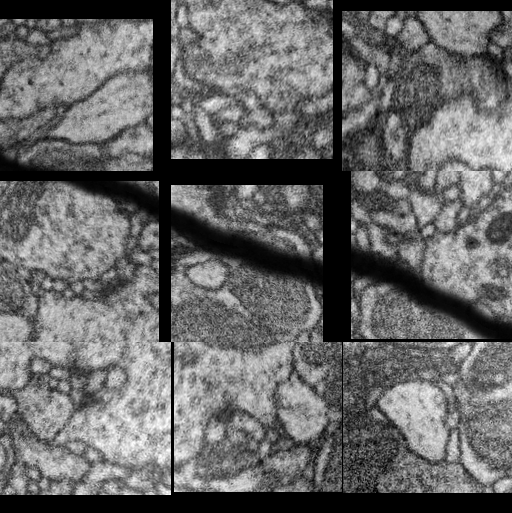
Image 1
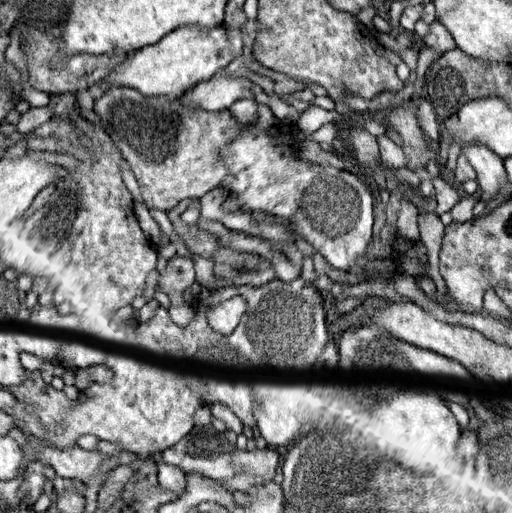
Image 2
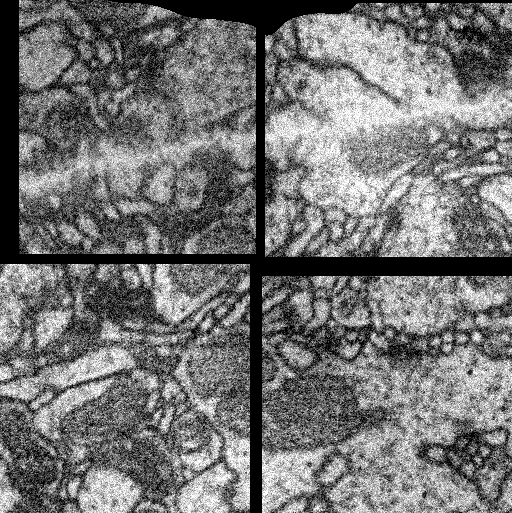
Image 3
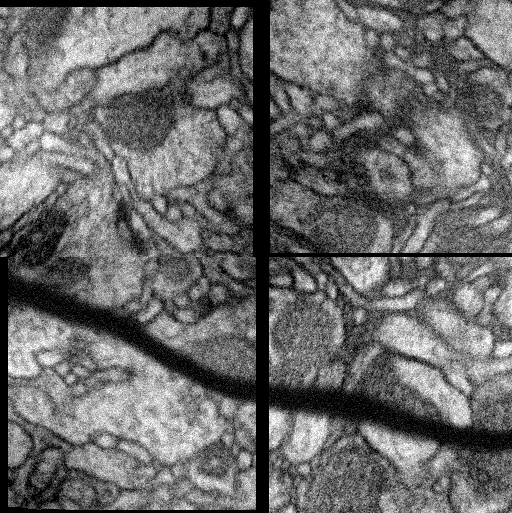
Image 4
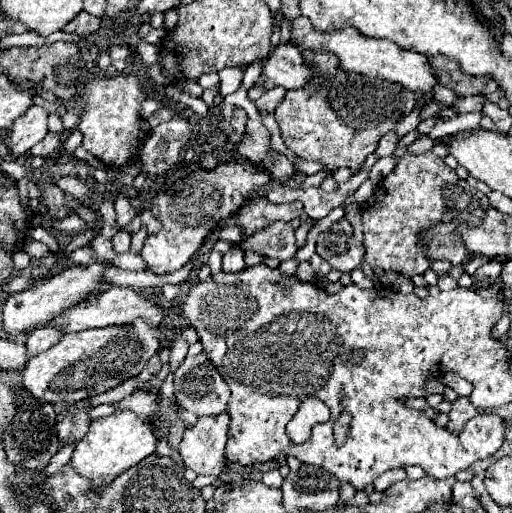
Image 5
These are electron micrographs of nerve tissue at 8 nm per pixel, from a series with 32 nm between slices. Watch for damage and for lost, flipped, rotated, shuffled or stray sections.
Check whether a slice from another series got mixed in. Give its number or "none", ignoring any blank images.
none

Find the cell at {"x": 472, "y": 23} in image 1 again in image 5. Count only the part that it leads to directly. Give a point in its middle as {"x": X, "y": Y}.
{"x": 47, "y": 1}

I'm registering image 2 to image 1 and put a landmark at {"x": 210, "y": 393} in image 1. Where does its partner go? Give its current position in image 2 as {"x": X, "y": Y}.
{"x": 193, "y": 386}

